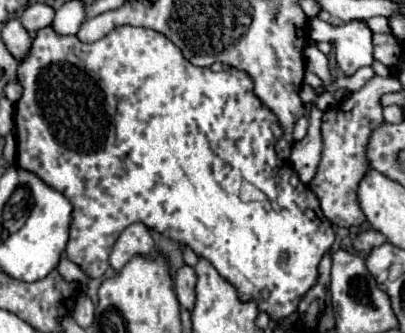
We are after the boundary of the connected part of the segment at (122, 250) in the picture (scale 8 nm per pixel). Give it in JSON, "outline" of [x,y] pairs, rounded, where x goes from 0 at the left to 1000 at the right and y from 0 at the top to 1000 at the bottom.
{"outline":[[[331,670],[326,682],[311,682],[277,760],[272,760],[272,796],[281,814],[296,814],[326,772],[351,766],[351,772],[370,772],[380,760],[380,724],[370,712],[365,682],[356,682],[351,670]]]}

